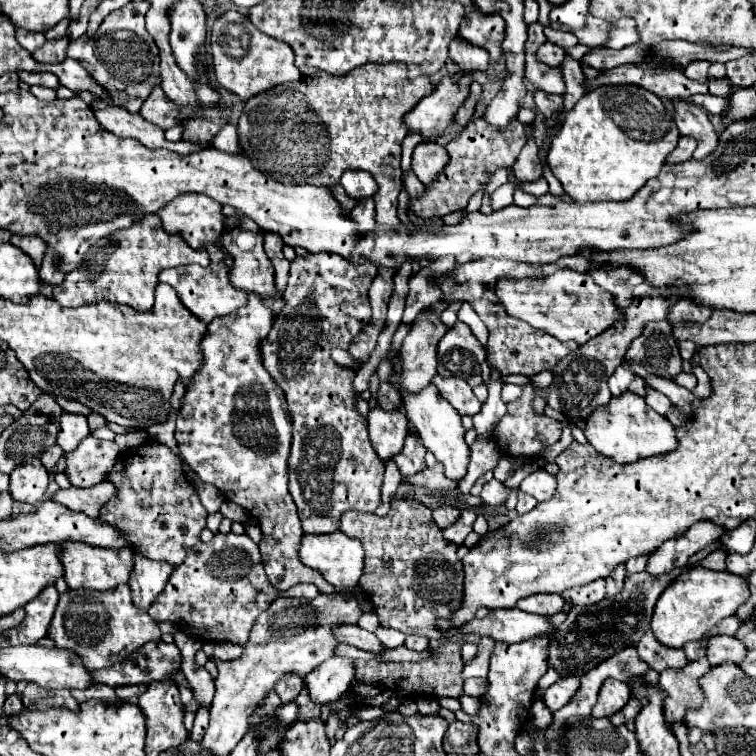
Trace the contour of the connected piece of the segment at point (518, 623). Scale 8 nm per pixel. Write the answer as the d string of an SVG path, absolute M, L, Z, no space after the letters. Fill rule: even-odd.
M518 608L492 610L486 618L472 618L462 626L462 634L488 636L500 642L522 642L540 634L554 634L554 628L544 616L528 614Z

